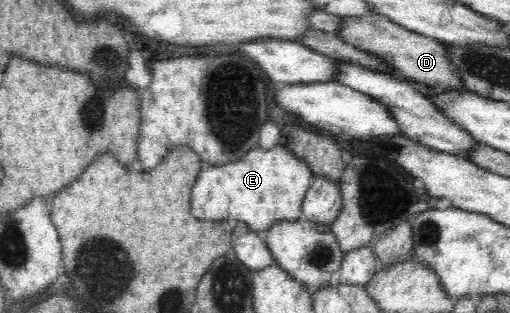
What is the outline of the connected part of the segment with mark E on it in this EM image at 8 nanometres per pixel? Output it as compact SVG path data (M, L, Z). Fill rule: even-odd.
M283 145L273 150L256 147L231 164L201 168L191 192L191 212L206 225L212 221L243 221L251 231L264 236L276 222L301 218L303 199L312 178L305 161Z

